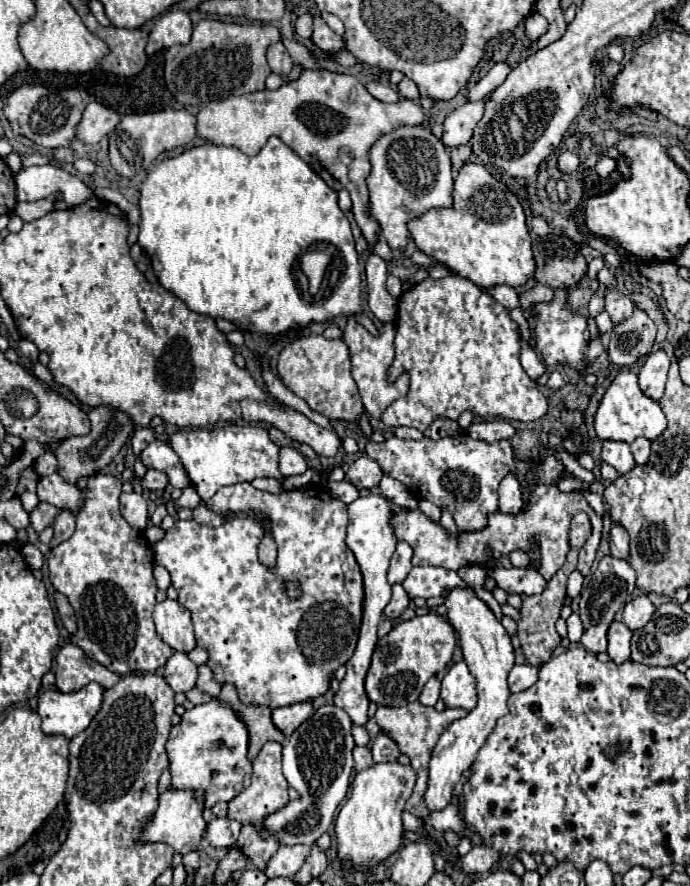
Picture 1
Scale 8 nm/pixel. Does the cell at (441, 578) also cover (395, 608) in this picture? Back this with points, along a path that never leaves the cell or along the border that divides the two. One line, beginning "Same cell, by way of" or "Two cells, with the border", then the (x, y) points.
Two cells, with the border (401, 584), (405, 588), (405, 591), (409, 594), (409, 597), (412, 600)

